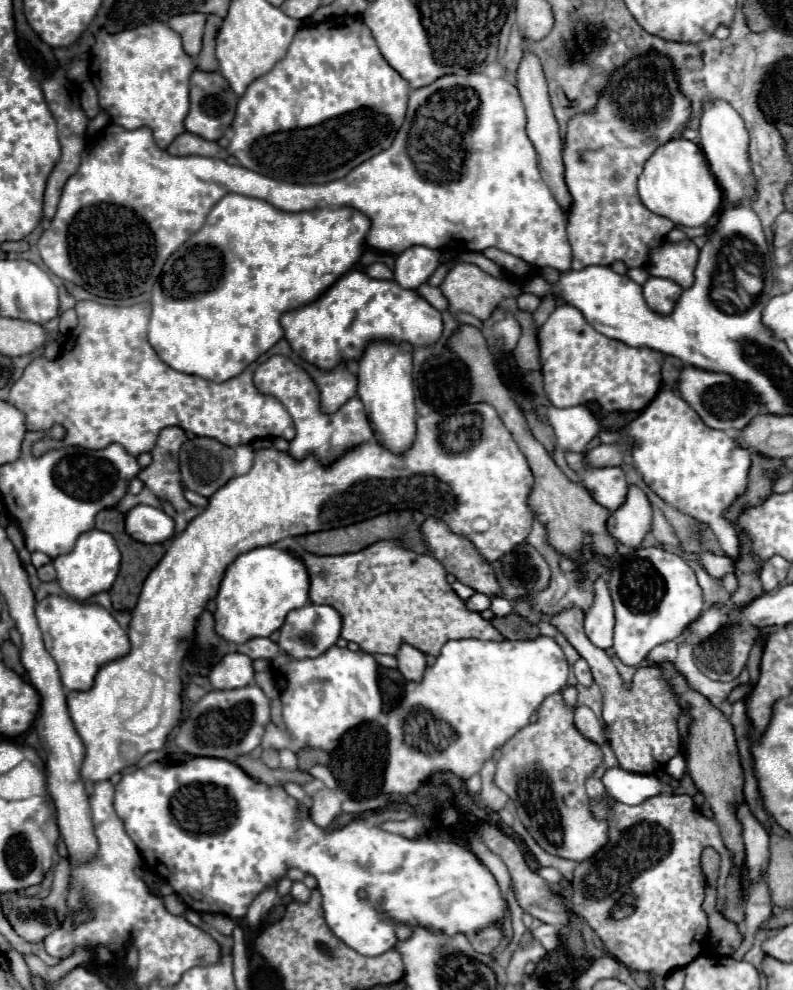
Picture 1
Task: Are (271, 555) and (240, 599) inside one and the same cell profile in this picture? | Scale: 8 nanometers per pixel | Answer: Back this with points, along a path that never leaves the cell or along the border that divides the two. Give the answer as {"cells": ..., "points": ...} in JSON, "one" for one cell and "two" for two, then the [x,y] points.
{"cells":"one","points":[[258,575]]}

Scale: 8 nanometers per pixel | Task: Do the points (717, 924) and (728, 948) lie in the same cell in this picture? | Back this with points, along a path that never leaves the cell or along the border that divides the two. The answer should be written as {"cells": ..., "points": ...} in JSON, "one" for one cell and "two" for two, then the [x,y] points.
{"cells":"one","points":[[726,941]]}

